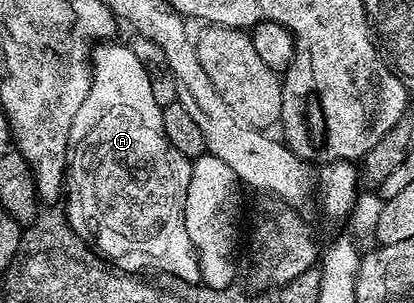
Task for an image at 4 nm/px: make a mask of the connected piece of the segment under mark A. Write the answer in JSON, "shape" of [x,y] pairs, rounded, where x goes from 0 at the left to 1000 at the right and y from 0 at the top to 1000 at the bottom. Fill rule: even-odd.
{"shape":[[[275,132],[249,135],[229,149],[222,165],[220,287],[213,297],[213,317],[203,327],[203,343],[196,343],[193,363],[176,386],[171,429],[164,436],[155,660],[171,677],[157,693],[176,710],[179,743],[188,746],[200,769],[210,759],[229,766],[246,802],[246,822],[256,825],[266,848],[283,851],[295,878],[384,878],[399,898],[435,904],[442,917],[476,917],[476,904],[486,894],[483,871],[464,818],[464,792],[454,785],[454,752],[444,752],[444,660],[454,647],[454,594],[464,581],[461,525],[425,502],[425,488],[415,488],[415,475],[401,459],[401,439],[391,432],[391,350],[377,343],[377,317],[367,317],[367,264],[348,211],[329,185],[329,172],[314,165],[312,149],[283,152],[280,142],[283,135]]]}

